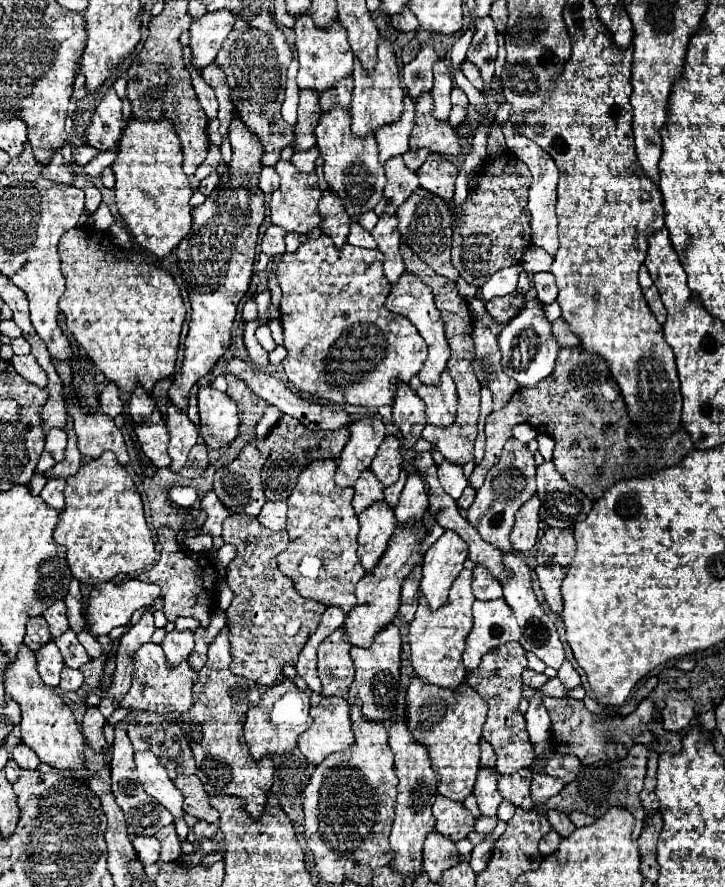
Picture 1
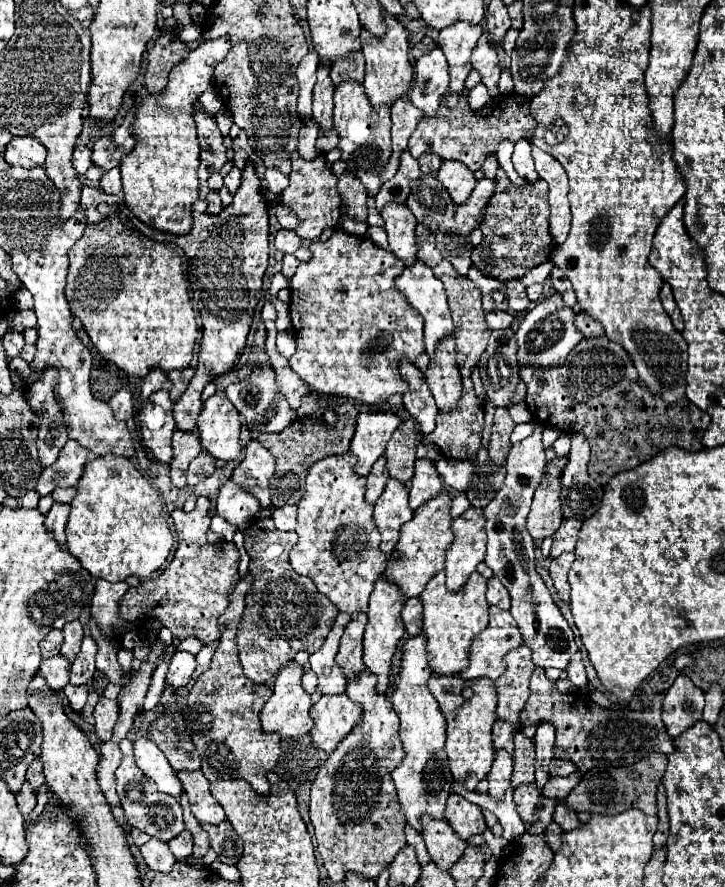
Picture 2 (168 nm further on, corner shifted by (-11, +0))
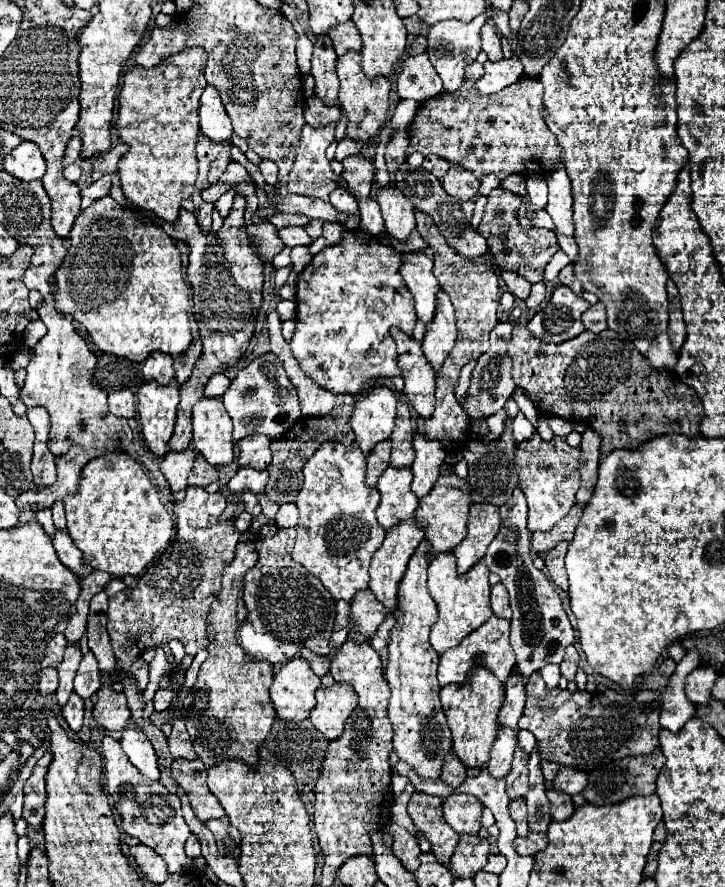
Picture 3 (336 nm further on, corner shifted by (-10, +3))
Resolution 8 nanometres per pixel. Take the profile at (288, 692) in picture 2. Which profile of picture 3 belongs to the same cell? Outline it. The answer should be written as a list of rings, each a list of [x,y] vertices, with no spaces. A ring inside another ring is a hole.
[[[295,657],[287,661],[275,675],[271,685],[271,699],[275,711],[285,721],[303,721],[315,705],[315,691],[321,679],[309,667],[309,661]]]

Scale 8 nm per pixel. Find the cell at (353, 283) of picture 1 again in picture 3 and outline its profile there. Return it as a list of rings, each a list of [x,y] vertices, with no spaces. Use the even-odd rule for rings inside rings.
[[[361,229],[343,231],[343,239],[337,245],[325,247],[313,257],[297,281],[297,329],[291,339],[291,351],[301,363],[303,371],[317,381],[323,389],[333,393],[361,395],[369,381],[391,379],[401,375],[397,365],[395,341],[389,335],[389,327],[399,327],[401,331],[413,331],[415,327],[415,307],[413,295],[405,289],[399,275],[401,255],[383,245],[379,237],[365,233]]]

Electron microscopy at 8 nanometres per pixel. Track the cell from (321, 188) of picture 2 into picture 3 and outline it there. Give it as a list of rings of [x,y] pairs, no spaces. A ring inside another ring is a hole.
[[[335,123],[323,127],[305,125],[301,129],[301,143],[297,159],[289,173],[287,189],[295,195],[309,195],[315,199],[327,199],[337,187],[335,173],[325,157],[325,149],[333,143]]]

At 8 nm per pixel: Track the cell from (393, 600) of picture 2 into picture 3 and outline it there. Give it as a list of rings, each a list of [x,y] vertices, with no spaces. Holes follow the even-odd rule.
[[[413,517],[413,521],[401,521],[401,525],[393,525],[393,529],[387,531],[387,537],[383,541],[383,545],[375,551],[373,559],[371,559],[371,583],[369,589],[375,593],[377,601],[383,603],[383,607],[387,611],[393,611],[397,605],[397,587],[399,581],[407,569],[407,563],[411,559],[411,555],[415,553],[417,545],[423,541],[423,533],[421,529],[417,529],[417,519]]]

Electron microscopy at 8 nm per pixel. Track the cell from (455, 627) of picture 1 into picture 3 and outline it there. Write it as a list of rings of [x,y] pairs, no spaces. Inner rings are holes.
[[[453,551],[441,553],[441,557],[437,557],[437,561],[431,561],[427,585],[439,607],[439,619],[431,629],[431,645],[439,655],[451,647],[457,647],[463,641],[463,637],[473,633],[479,625],[483,625],[493,615],[491,605],[489,605],[491,585],[489,585],[487,577],[489,577],[489,569],[483,559],[479,563],[475,563],[469,569],[469,573],[465,573],[465,575],[457,573],[457,563],[453,557]]]

